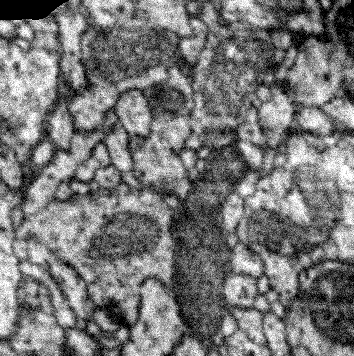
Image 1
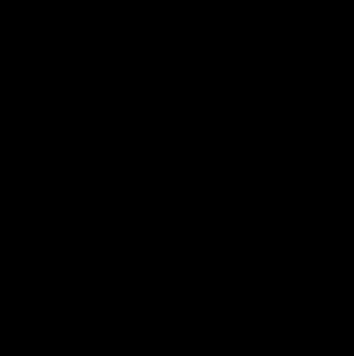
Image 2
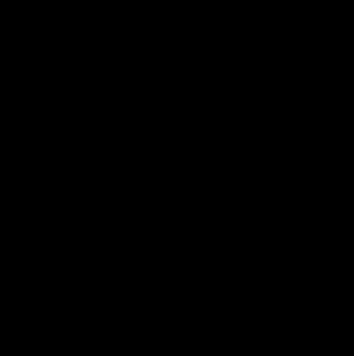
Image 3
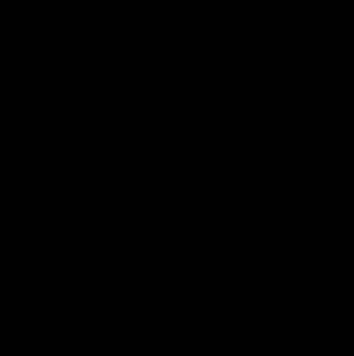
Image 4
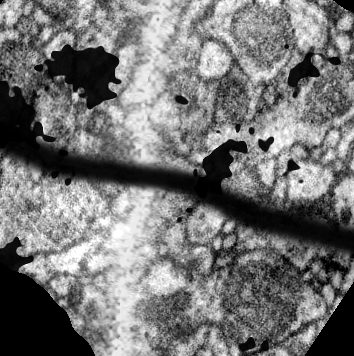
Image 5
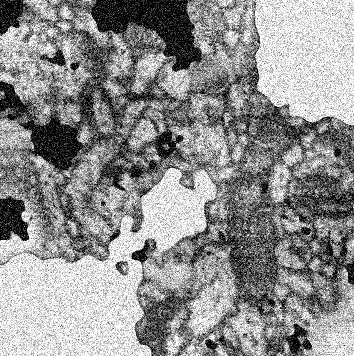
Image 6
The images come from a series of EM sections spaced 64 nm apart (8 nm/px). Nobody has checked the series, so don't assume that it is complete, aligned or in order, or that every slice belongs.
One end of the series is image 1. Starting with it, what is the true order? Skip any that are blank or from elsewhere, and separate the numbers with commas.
1, 6, 5

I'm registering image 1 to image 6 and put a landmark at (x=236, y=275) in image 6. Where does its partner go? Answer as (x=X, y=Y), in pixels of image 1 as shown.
(x=184, y=304)

